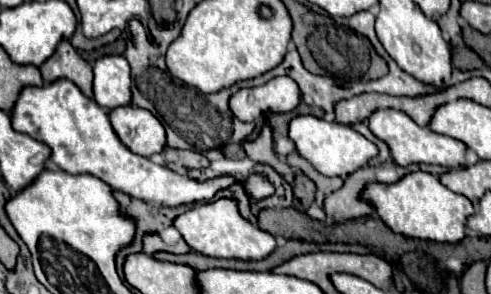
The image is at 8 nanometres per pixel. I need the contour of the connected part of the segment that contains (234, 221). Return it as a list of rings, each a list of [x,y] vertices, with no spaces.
[[[214,200],[208,204],[198,204],[196,208],[180,214],[174,220],[176,230],[182,234],[182,238],[190,244],[192,250],[214,256],[214,258],[236,258],[236,260],[262,260],[276,248],[276,238],[258,226],[250,224],[238,214],[234,200]]]

